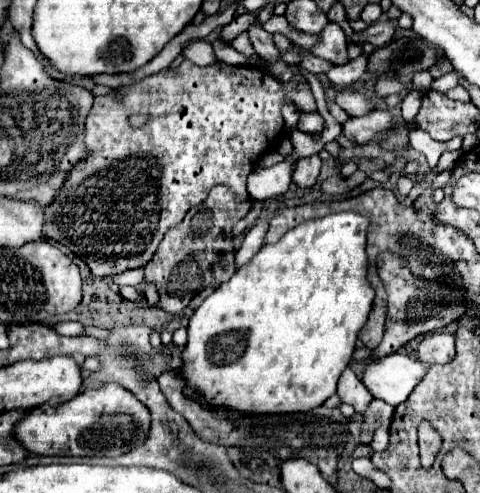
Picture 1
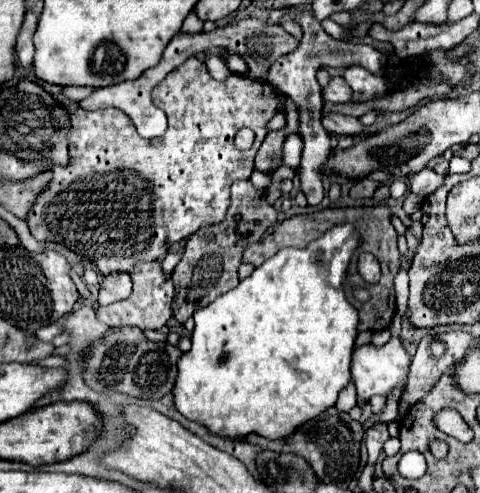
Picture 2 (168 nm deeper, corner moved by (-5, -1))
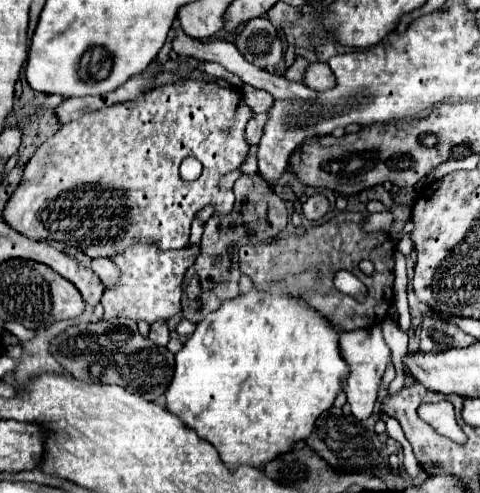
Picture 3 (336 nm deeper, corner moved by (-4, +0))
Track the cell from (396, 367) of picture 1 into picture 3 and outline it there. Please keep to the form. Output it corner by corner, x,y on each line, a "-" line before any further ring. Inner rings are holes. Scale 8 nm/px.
380,325
368,327
368,329
354,329
354,331
344,331
344,329
336,327
336,331
338,331
338,339
340,339
340,355
348,363
348,369
350,369
342,389
348,397
348,403
352,405
352,415
356,419
368,419
374,409
372,401
376,401
376,397
378,397
380,381
382,381
384,369
390,359
390,349
384,343

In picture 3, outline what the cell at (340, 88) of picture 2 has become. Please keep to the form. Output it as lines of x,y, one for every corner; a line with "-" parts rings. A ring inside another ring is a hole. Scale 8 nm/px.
310,63
306,67
302,83
312,91
326,91
334,87
334,75
326,63

